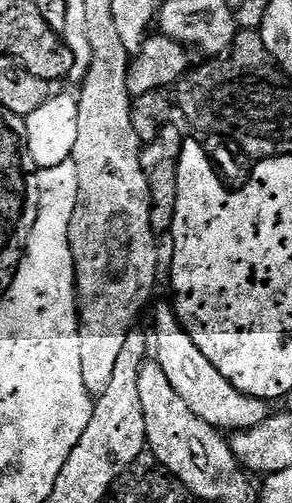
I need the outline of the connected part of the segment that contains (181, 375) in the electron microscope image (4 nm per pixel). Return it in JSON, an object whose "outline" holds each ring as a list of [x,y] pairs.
{"outline":[[[169,302],[162,303],[154,311],[154,335],[152,331],[152,351],[156,354],[156,361],[160,369],[164,369],[164,377],[168,377],[168,385],[180,393],[184,405],[200,417],[208,425],[217,427],[226,433],[235,431],[247,431],[256,425],[260,425],[268,417],[267,400],[257,399],[251,395],[240,393],[196,349],[192,337],[182,327],[181,321],[174,313],[174,308]]]}

